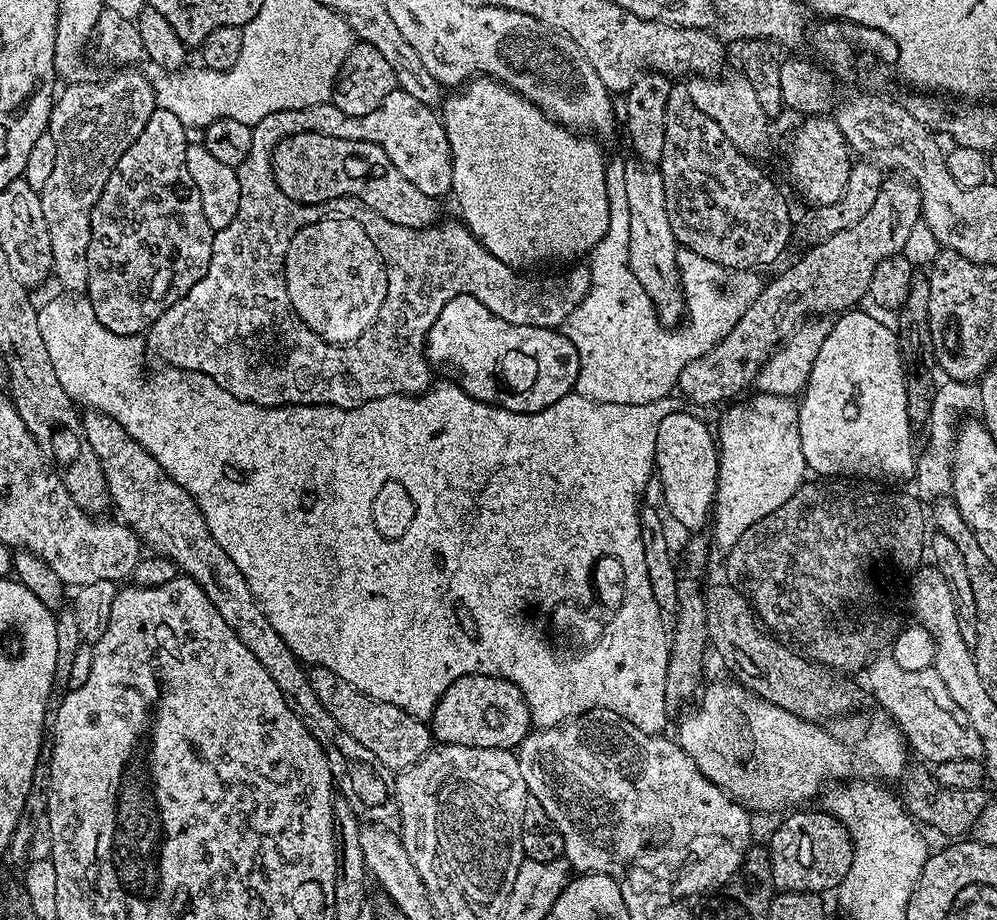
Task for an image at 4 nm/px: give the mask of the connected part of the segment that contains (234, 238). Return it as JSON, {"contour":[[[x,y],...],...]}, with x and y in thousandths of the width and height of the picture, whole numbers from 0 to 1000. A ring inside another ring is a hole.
{"contour":[[[263,128],[263,133],[253,136],[251,167],[247,167],[247,176],[237,184],[239,203],[243,205],[239,233],[235,233],[235,241],[231,241],[231,246],[214,255],[211,289],[197,312],[188,318],[185,332],[183,326],[172,340],[173,348],[164,346],[159,349],[160,387],[165,397],[184,400],[186,404],[216,409],[228,415],[232,429],[251,439],[262,439],[264,443],[283,443],[286,439],[334,439],[336,443],[356,443],[369,435],[419,430],[429,425],[435,405],[425,386],[425,374],[429,370],[431,354],[435,354],[443,333],[447,333],[451,324],[474,322],[487,333],[487,337],[499,341],[499,346],[508,350],[558,359],[590,318],[594,310],[594,292],[589,286],[574,289],[579,291],[572,292],[570,300],[546,300],[543,304],[522,300],[526,298],[495,280],[495,276],[488,274],[477,262],[473,251],[461,241],[438,241],[431,248],[408,248],[383,237],[383,233],[371,228],[362,216],[354,213],[313,222],[300,222],[287,215],[275,193],[273,163],[289,148],[289,139],[293,139],[293,130]],[[328,235],[349,236],[366,248],[367,254],[378,267],[389,303],[387,324],[374,352],[348,376],[329,374],[300,345],[292,330],[285,301],[285,282],[292,260],[307,245]]]}

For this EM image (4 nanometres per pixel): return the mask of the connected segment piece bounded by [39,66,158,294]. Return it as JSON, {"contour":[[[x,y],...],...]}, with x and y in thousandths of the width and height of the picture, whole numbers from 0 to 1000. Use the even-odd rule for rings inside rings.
{"contour":[[[132,72],[116,76],[109,87],[93,89],[72,89],[68,97],[55,105],[52,123],[48,129],[48,143],[58,159],[58,173],[46,202],[40,208],[42,233],[46,236],[46,250],[50,250],[50,272],[52,273],[52,295],[54,304],[61,309],[68,320],[80,320],[88,311],[88,268],[90,267],[90,237],[118,172],[130,163],[134,150],[142,146],[142,137],[150,133],[150,124],[158,116],[151,86]]]}

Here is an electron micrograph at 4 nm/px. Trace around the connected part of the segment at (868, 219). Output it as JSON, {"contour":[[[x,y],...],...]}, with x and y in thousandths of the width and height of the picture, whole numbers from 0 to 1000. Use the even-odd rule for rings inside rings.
{"contour":[[[902,189],[891,195],[884,199],[877,224],[873,224],[873,229],[862,241],[813,266],[806,283],[763,312],[760,324],[752,328],[744,346],[740,346],[736,359],[732,359],[732,363],[728,363],[728,367],[721,370],[708,385],[704,385],[704,389],[696,389],[684,401],[680,426],[694,439],[725,440],[741,432],[742,404],[757,410],[766,399],[767,391],[787,373],[788,367],[795,364],[803,349],[815,341],[826,341],[822,339],[841,341],[846,337],[858,336],[862,332],[859,329],[872,321],[871,312],[881,287],[906,275],[913,250],[925,238],[923,209],[919,201]]]}

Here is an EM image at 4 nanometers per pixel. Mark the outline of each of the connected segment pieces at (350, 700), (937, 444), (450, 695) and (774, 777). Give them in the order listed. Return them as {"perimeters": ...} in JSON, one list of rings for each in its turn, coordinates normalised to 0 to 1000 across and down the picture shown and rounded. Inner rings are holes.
{"perimeters":[[[[317,724],[309,730],[309,740],[315,746],[315,754],[319,754],[319,763],[331,772],[331,780],[355,802],[355,807],[363,807],[367,815],[375,820],[377,829],[386,836],[404,837],[413,835],[434,812],[435,800],[430,788],[424,783],[407,776],[399,767],[379,763],[367,754],[360,752],[351,741],[339,737],[324,724]]],[[[948,412],[939,423],[939,435],[936,437],[936,448],[933,450],[932,460],[929,462],[931,483],[919,498],[919,516],[917,526],[923,529],[922,538],[939,539],[947,541],[955,534],[955,515],[957,512],[957,488],[961,483],[961,465],[955,460],[966,448],[971,448],[983,438],[983,423],[978,416],[969,413]]],[[[464,735],[459,737],[443,754],[437,765],[437,772],[431,783],[431,791],[436,803],[441,807],[452,807],[455,811],[475,811],[476,813],[517,814],[527,799],[535,795],[534,777],[528,759],[516,741],[505,739],[502,735]]],[[[733,741],[734,743],[714,743],[711,742],[705,749],[704,755],[701,758],[698,771],[691,778],[686,778],[682,783],[682,792],[676,797],[677,803],[680,805],[682,814],[694,825],[700,833],[700,837],[704,837],[704,841],[712,850],[723,853],[731,865],[742,871],[747,878],[758,883],[774,883],[777,878],[786,878],[789,874],[798,874],[794,876],[806,876],[809,870],[814,870],[823,864],[824,858],[831,851],[829,850],[834,843],[847,843],[843,846],[851,846],[856,841],[866,841],[871,846],[878,846],[883,850],[891,850],[887,848],[902,849],[906,845],[909,836],[912,834],[911,822],[913,823],[913,814],[908,805],[906,796],[903,795],[898,783],[886,773],[879,772],[879,775],[872,780],[867,787],[867,792],[864,793],[863,800],[859,800],[856,804],[846,804],[839,796],[834,796],[834,790],[827,789],[825,786],[816,783],[805,783],[802,778],[796,777],[792,772],[784,772],[784,767],[774,765],[770,761],[764,760],[757,752],[751,752],[743,742]]]]}

